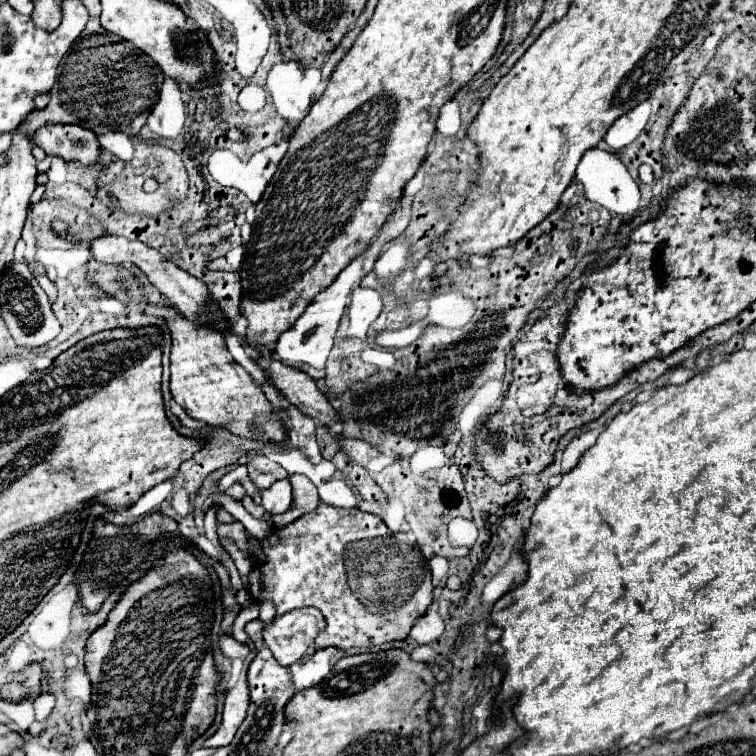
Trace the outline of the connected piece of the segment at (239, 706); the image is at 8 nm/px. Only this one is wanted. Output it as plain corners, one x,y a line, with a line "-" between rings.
253,653
245,661
245,669
243,669
239,681
235,683
235,687
225,693
225,709
223,709
221,725
219,725
217,733
211,735
205,741
205,747
223,747
223,745
229,745
231,739
233,739
233,735
235,735
235,731
237,731
237,727
245,719
247,707
249,707
249,689
247,689
245,671
247,671
247,665
249,665
251,657
253,657

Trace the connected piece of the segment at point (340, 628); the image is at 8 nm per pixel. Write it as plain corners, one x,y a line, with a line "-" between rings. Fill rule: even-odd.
319,503
317,511
305,513
293,523
285,527
275,527
265,539
253,539
249,531
239,523
219,523
217,525
219,539
233,539
237,549
253,559
253,571
249,573
247,591
255,601
255,585
257,585
257,601
271,601
275,605
277,615
297,609
297,607
315,607
327,619
327,629
315,639
316,649
323,647
371,647
383,645
397,639
405,639
413,623
427,611
433,599
433,583
429,575
429,565
423,559
417,545
411,545
405,533
393,533
387,525
373,513
365,513
359,509
337,509
327,503
-
259,543
265,561
255,559
251,545

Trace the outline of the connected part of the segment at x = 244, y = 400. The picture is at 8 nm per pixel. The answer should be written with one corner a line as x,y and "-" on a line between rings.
147,305
145,313
163,317
171,329
171,393
189,417
209,425
223,425
231,433
247,439
283,441
285,431
273,415
273,405
249,373
233,361
221,333
187,321
175,307
169,305

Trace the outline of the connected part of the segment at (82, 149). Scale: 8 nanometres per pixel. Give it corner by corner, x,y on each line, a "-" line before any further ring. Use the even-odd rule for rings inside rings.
43,125
35,131
33,143
47,155
61,157
67,163
93,165
101,157
99,137
79,125

